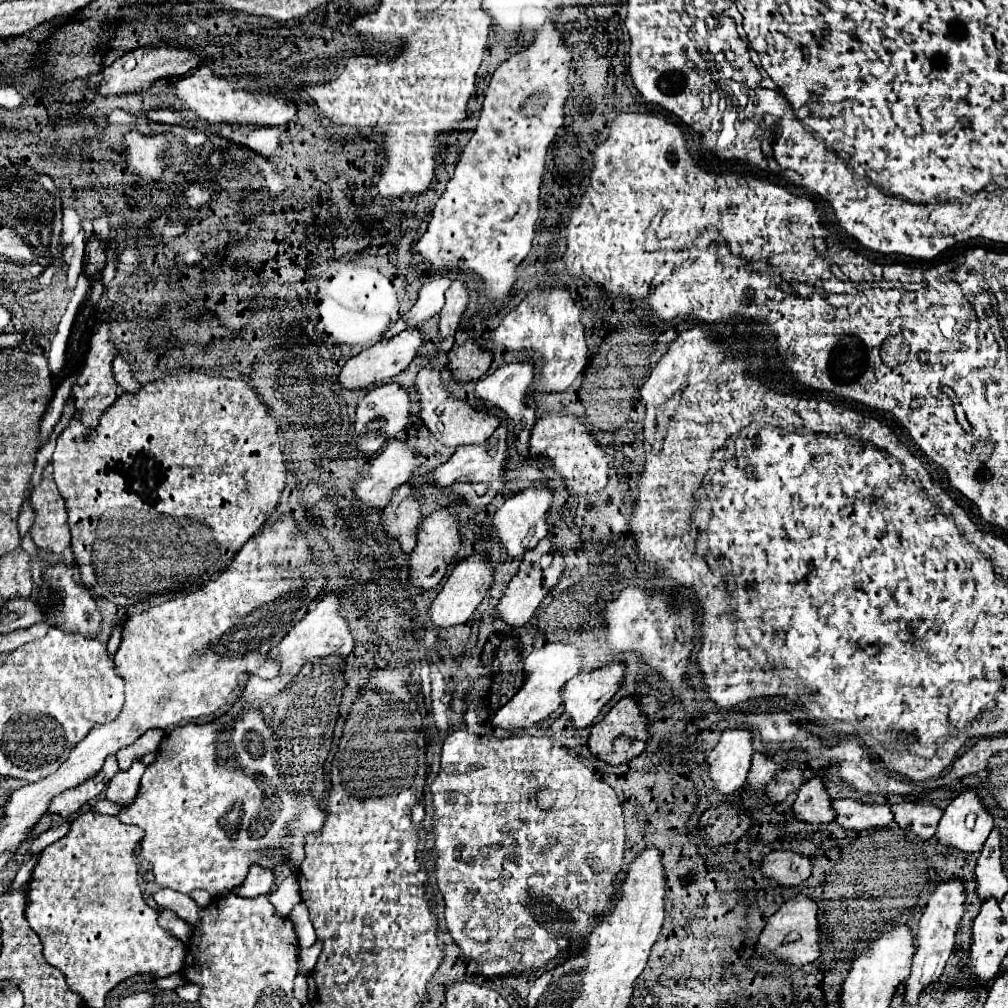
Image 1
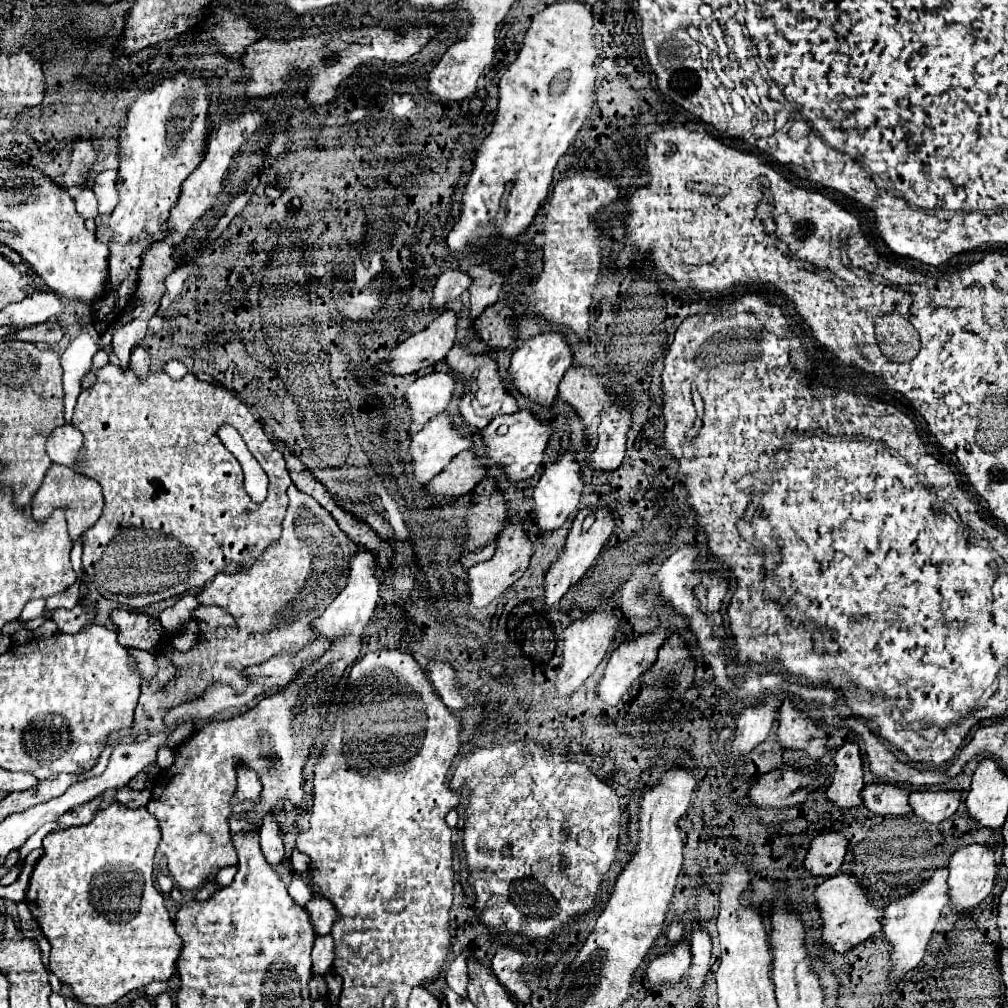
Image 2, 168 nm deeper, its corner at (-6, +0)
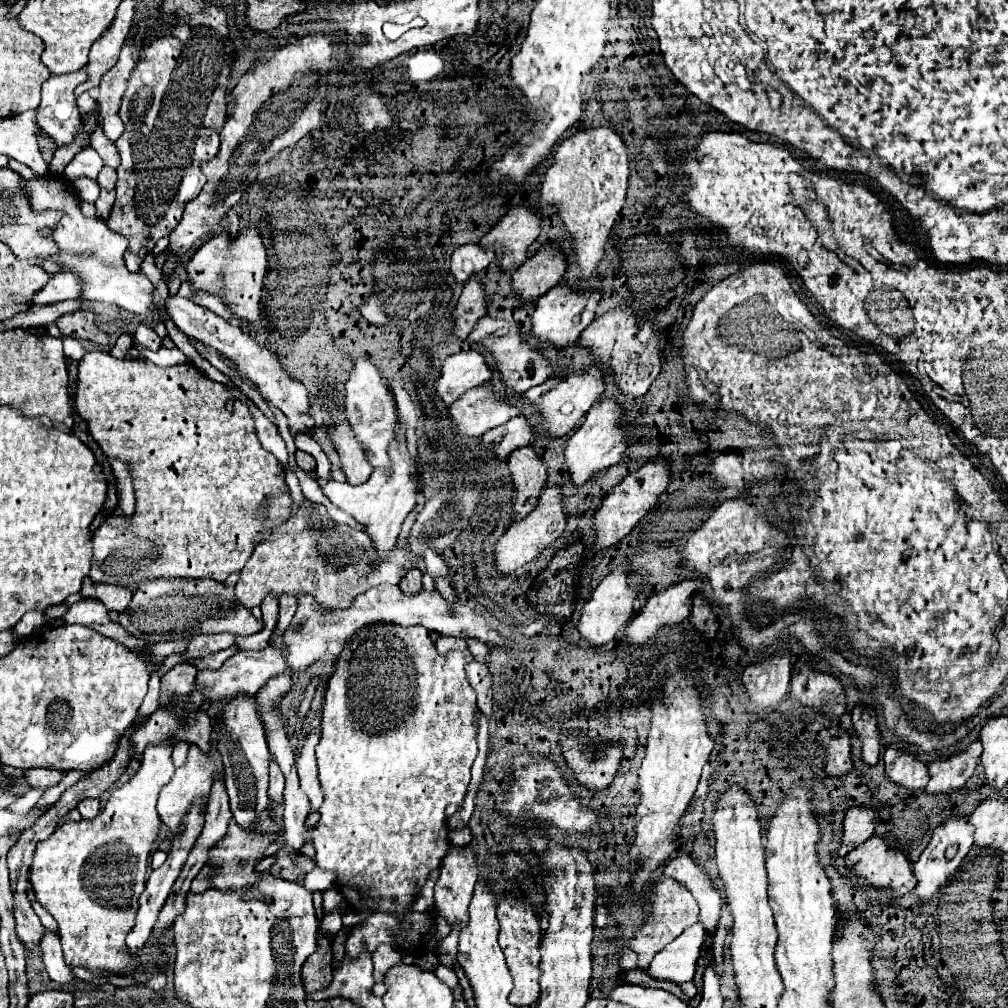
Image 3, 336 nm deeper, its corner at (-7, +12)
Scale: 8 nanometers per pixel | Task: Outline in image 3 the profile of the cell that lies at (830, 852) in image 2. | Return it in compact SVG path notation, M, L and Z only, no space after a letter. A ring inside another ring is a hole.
M866 804L852 806L844 818L844 840L838 850L838 856L846 856L862 842L866 842L876 830L876 820L878 820L878 814L872 806L866 806Z

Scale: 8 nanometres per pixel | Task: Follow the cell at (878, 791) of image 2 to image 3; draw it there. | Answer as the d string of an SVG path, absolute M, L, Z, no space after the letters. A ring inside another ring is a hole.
M890 744L884 754L886 774L892 782L906 786L906 788L924 788L930 780L928 766L920 762L912 752Z

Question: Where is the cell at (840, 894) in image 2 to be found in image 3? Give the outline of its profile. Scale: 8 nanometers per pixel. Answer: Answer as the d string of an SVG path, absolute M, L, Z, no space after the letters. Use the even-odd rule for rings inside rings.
M872 836L870 840L866 840L864 844L860 844L856 850L846 854L846 864L854 870L854 874L858 878L864 878L868 882L872 882L874 886L878 886L880 890L884 890L886 896L892 894L908 894L914 890L916 886L916 876L912 870L912 860L906 852L898 850L896 846L892 846L886 836Z

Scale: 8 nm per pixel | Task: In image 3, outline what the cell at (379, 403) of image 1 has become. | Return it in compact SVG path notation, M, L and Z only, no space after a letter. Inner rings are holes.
M478 350L458 352L446 358L442 374L436 380L436 392L446 404L456 402L466 390L480 386L492 378L484 356Z

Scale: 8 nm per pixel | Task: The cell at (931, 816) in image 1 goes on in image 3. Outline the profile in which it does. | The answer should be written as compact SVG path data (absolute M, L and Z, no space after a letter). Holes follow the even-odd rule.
M976 740L962 752L956 752L948 758L934 760L928 766L930 782L928 782L926 790L936 794L936 792L950 792L950 790L962 788L966 784L966 780L972 776L980 754L982 754L982 742Z

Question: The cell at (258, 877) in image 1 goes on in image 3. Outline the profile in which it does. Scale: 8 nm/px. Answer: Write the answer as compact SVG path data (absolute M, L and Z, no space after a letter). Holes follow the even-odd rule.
M272 758L270 760L270 788L268 788L268 796L270 796L270 804L274 804L274 808L282 806L282 792L284 792L284 774L282 774L278 762Z

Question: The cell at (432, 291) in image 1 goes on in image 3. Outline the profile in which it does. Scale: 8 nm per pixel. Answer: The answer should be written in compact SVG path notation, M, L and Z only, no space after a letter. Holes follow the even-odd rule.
M478 242L464 244L452 252L452 274L460 282L468 282L472 274L482 272L492 260L496 252L492 248L482 248Z

